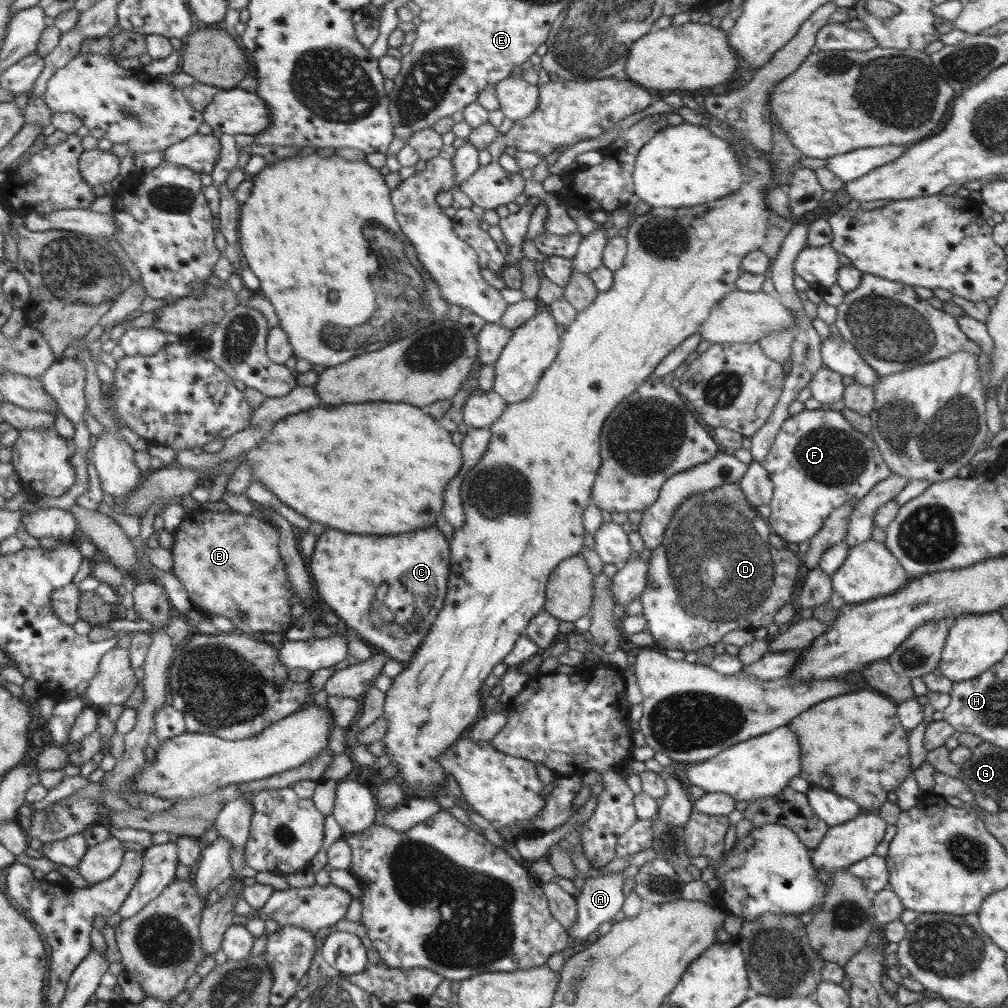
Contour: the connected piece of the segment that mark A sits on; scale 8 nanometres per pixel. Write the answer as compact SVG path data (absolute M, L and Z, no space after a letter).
M622 872L588 876L576 899L578 919L567 929L571 940L588 940L598 934L602 922L611 922L621 916L624 876Z

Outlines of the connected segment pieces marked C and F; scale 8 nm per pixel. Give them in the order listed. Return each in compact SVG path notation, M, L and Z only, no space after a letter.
M436 526L400 536L350 534L330 528L316 541L309 576L318 586L322 600L341 619L342 627L356 632L363 641L382 648L388 659L406 664L420 648L422 639L442 609L447 597L450 563L449 542Z
M805 408L800 414L786 418L776 433L772 449L761 464L773 483L773 498L769 505L772 513L765 522L771 533L788 543L797 544L815 536L835 508L861 500L879 481L885 480L891 474L879 454L875 440L870 440L863 432L858 432L840 411L820 408Z

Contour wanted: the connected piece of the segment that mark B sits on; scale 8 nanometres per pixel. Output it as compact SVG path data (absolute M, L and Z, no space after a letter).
M196 508L186 514L173 535L174 542L170 549L172 569L188 592L194 609L230 619L241 634L284 634L290 628L299 610L297 593L288 579L286 563L282 562L278 546L279 533L274 525L235 511L212 512Z

